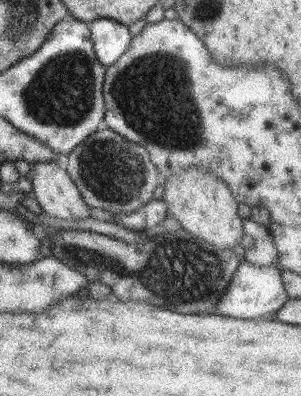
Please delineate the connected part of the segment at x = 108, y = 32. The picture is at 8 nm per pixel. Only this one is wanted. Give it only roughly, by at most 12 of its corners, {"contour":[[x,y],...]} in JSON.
{"contour":[[109,18],[87,23],[104,67],[127,50],[134,33]]}

